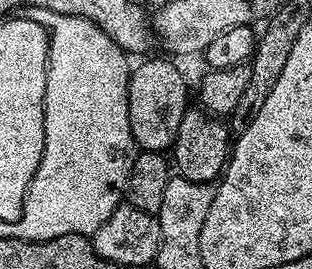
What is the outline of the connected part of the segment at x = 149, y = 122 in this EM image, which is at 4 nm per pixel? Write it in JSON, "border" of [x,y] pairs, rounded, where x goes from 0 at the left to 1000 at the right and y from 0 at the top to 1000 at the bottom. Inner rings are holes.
{"border":[[[465,227],[413,275],[413,439],[420,442],[420,502],[433,517],[442,558],[468,569],[510,569],[554,550],[554,520],[574,487],[574,457],[587,457],[587,428],[609,401],[606,331],[593,320],[593,286],[542,227]]]}

